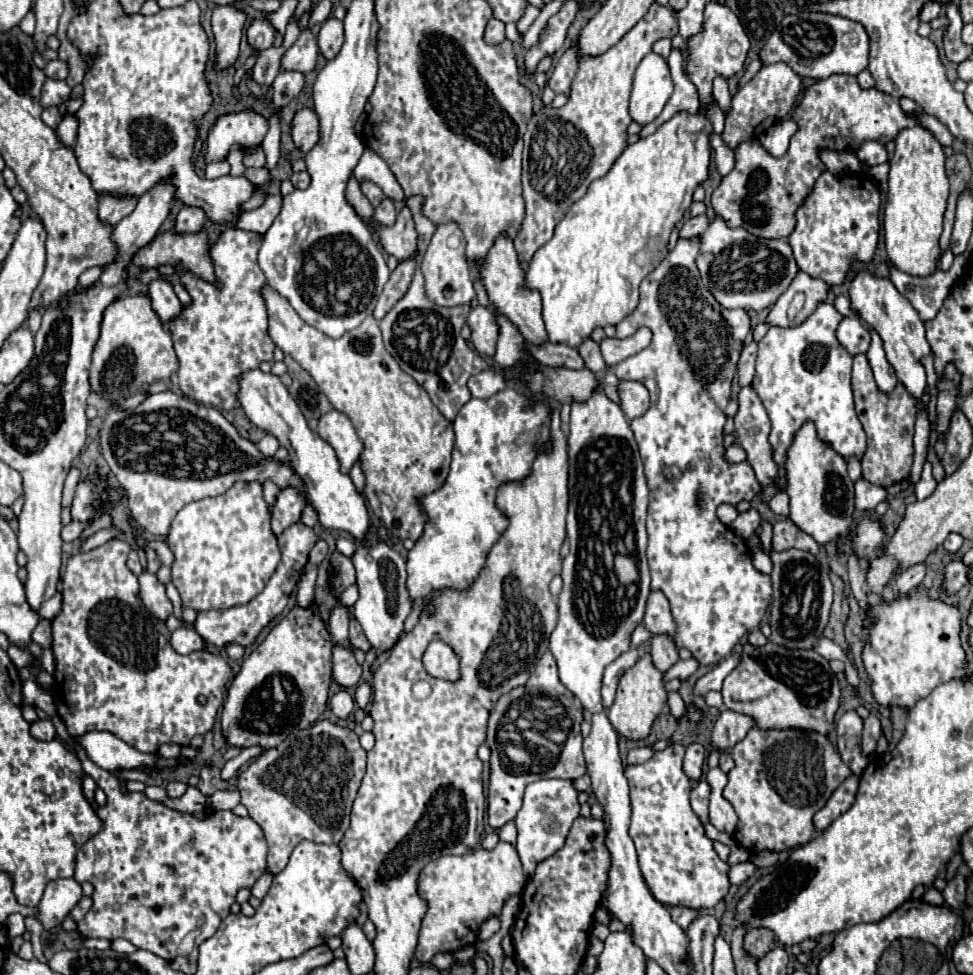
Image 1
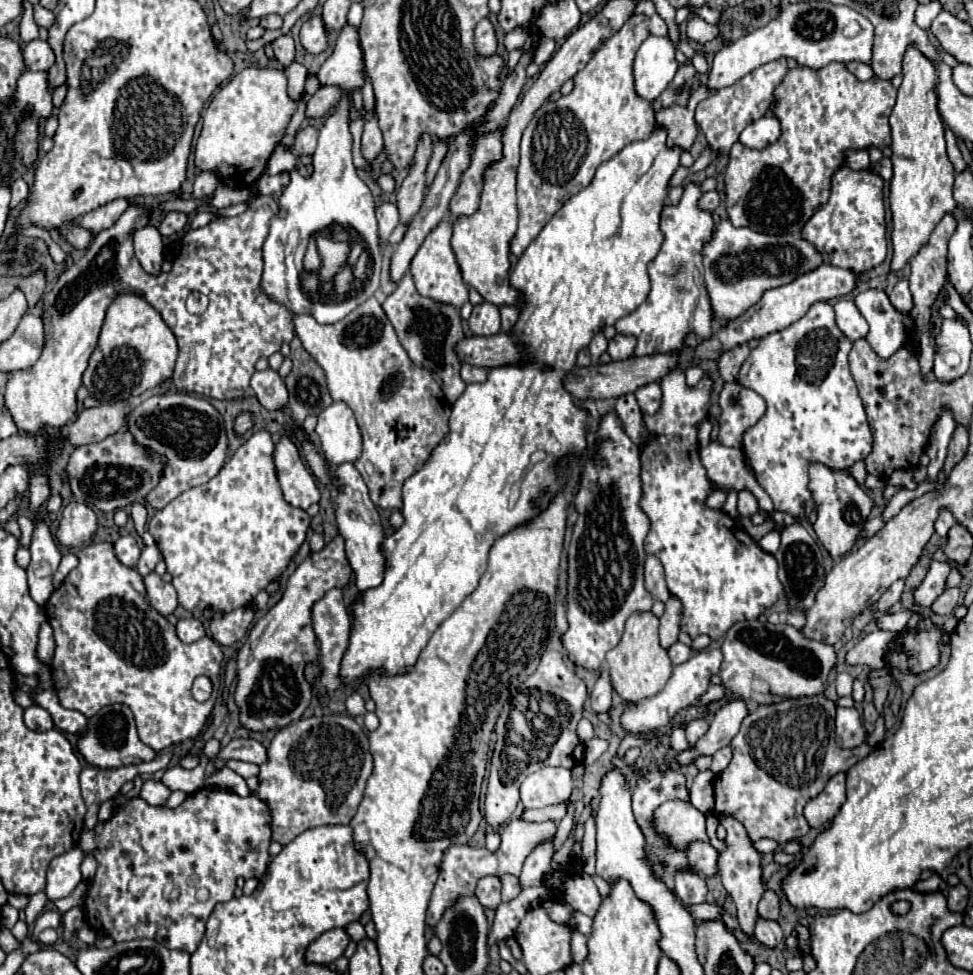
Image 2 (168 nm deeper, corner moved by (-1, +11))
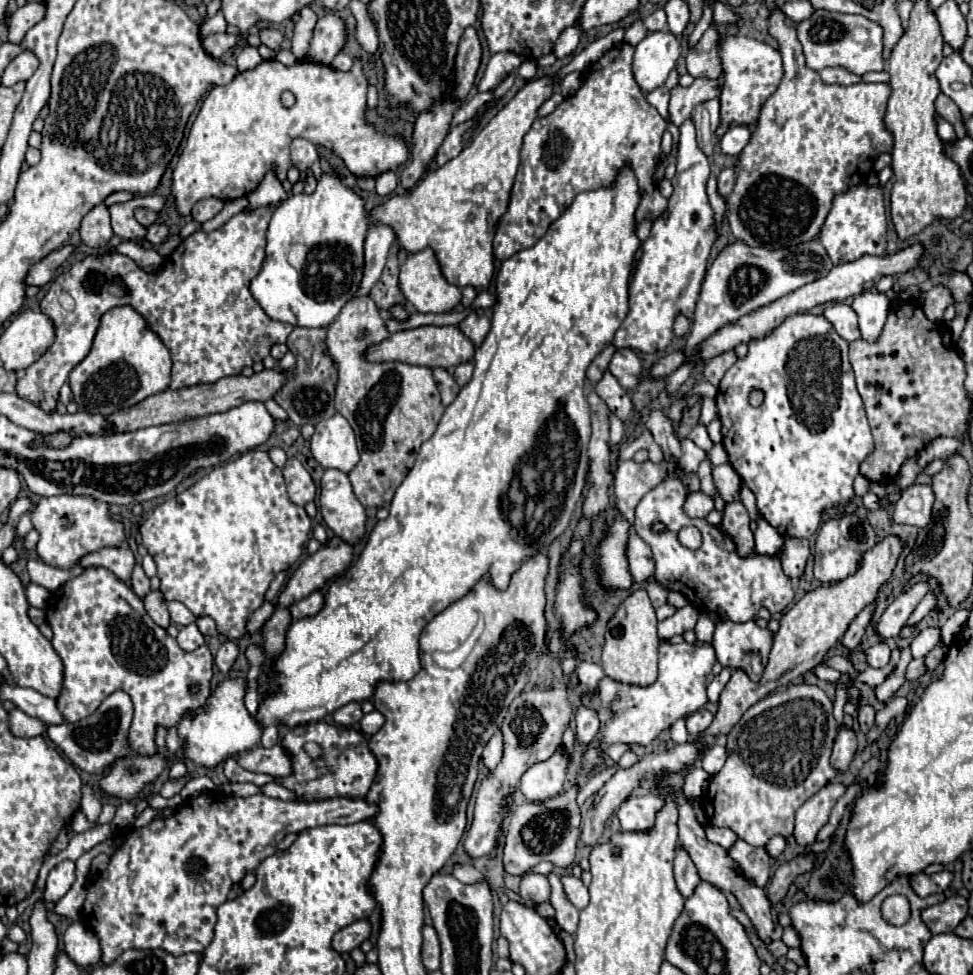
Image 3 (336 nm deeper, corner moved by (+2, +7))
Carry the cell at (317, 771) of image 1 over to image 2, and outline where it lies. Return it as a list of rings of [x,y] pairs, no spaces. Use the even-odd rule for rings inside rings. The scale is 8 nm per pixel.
[[[311,716],[277,730],[267,748],[267,762],[259,766],[259,786],[255,790],[255,796],[269,806],[273,818],[271,840],[285,846],[309,828],[325,824],[349,824],[359,808],[371,770],[373,758],[369,752],[367,734],[351,716]]]

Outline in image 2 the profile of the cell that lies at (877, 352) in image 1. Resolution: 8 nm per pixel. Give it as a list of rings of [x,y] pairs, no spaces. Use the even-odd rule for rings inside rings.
[[[865,290],[855,296],[855,306],[869,324],[867,342],[879,358],[891,358],[909,340],[911,318],[897,312],[887,294],[879,290]]]

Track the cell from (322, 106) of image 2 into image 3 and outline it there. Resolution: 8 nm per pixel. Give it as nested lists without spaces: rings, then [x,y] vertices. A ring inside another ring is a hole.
[[[354,58],[354,64],[348,72],[334,70],[332,66],[318,64],[312,60],[298,60],[292,66],[284,66],[278,60],[262,60],[256,68],[236,74],[236,78],[226,86],[214,86],[202,102],[202,108],[188,132],[188,140],[184,152],[178,158],[178,164],[172,172],[172,200],[176,212],[180,216],[188,216],[192,206],[202,198],[220,198],[220,200],[236,200],[244,198],[252,192],[266,172],[276,166],[276,172],[286,178],[288,168],[292,166],[288,156],[288,146],[294,138],[306,138],[316,146],[332,150],[354,176],[370,176],[376,178],[382,172],[396,170],[400,164],[408,160],[408,146],[402,136],[388,136],[378,132],[372,124],[366,122],[364,114],[368,110],[366,104],[368,80],[362,70],[360,58]],[[290,90],[296,96],[296,104],[292,108],[284,108],[280,104],[280,94]]]

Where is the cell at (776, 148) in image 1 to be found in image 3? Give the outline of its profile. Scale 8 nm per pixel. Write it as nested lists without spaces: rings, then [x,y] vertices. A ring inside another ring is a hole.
[[[730,126],[724,134],[722,134],[722,138],[720,138],[720,142],[718,142],[718,146],[720,146],[720,150],[724,152],[724,154],[728,154],[728,156],[738,156],[742,150],[744,150],[744,146],[750,142],[750,130],[746,128],[746,126]]]

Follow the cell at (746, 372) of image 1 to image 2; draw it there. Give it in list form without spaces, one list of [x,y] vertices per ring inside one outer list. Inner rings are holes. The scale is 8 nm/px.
[[[741,344],[741,346],[735,346],[727,352],[721,354],[719,358],[719,370],[721,370],[721,378],[725,382],[735,382],[735,378],[739,376],[739,370],[743,366],[743,362],[749,358],[749,346],[747,344]]]

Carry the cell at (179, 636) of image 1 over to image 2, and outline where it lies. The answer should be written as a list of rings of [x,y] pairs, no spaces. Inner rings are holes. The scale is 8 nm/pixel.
[[[179,618],[175,630],[177,630],[179,640],[185,642],[185,644],[197,642],[199,638],[203,638],[207,634],[205,628],[203,628],[203,624],[197,618]]]

